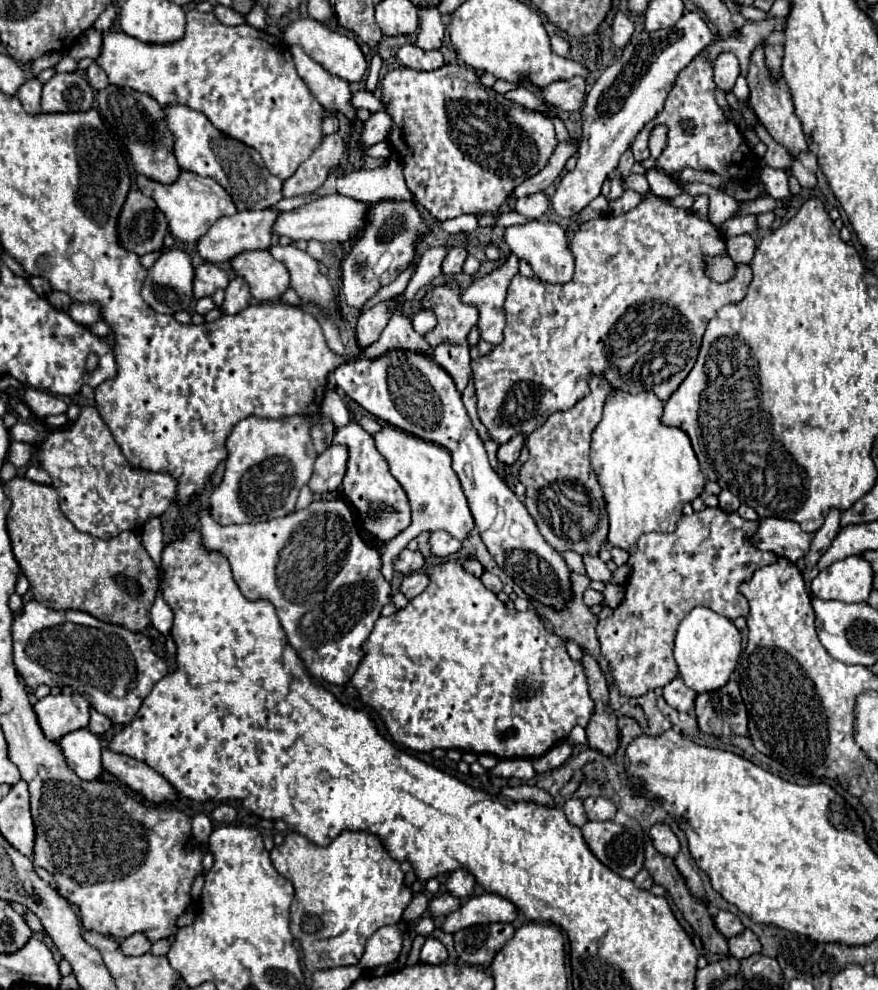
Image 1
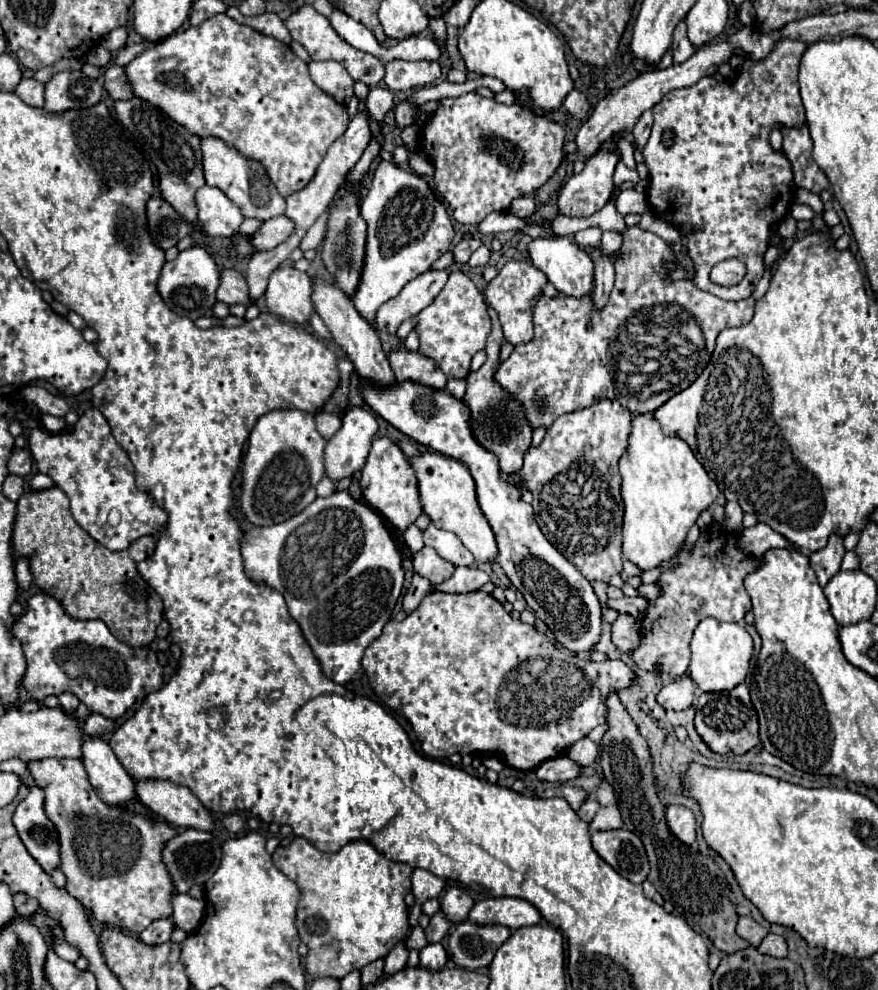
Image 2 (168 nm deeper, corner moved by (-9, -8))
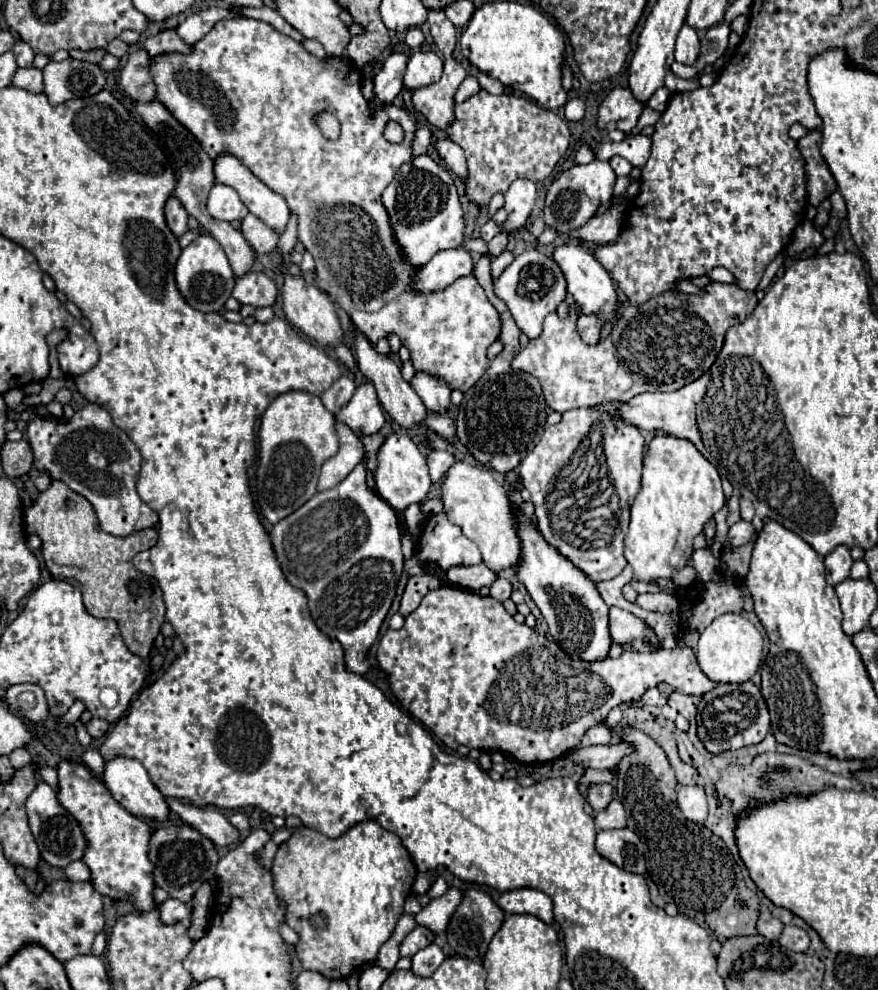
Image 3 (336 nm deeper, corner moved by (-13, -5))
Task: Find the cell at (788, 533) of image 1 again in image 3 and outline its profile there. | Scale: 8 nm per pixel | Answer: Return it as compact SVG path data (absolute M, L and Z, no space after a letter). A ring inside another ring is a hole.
M737 522L729 528L729 534L727 534L727 540L731 546L743 546L747 544L751 538L755 536L755 530L753 530L753 524L751 522Z

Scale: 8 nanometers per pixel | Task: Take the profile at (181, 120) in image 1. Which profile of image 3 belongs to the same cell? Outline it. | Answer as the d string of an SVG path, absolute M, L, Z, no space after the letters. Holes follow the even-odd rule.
M223 154L217 158L215 178L217 178L217 182L235 188L251 214L261 218L277 234L283 234L283 230L289 222L289 216L291 216L287 202L279 194L269 190L235 156Z

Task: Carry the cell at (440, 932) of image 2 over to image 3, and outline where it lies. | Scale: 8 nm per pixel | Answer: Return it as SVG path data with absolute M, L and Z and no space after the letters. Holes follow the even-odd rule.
M415 928L411 930L405 938L403 938L403 944L401 944L401 956L413 956L415 952L419 952L421 948L429 946L433 942L433 934L429 934L427 928Z

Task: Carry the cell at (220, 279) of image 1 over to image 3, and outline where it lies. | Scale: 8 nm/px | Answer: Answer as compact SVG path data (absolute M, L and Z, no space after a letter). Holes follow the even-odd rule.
M249 272L247 276L237 278L233 298L237 298L241 304L249 304L253 308L265 308L265 306L273 306L277 302L277 294L279 294L279 288L269 276L265 276L265 290L261 290L261 286L257 284L257 274Z

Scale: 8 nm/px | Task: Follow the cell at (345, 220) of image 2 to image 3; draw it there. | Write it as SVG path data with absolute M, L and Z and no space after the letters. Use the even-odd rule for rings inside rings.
M237 18L237 20L221 20L217 22L209 34L205 34L197 44L193 44L193 52L189 56L185 54L161 54L151 62L151 76L155 78L157 84L157 100L161 104L165 104L165 108L199 140L199 144L203 146L203 150L209 154L211 160L217 160L221 154L233 154L235 158L241 160L243 166L247 166L265 186L269 186L273 192L281 194L289 206L289 210L297 216L299 226L297 226L297 236L299 242L303 242L303 246L311 252L311 256L315 258L315 282L317 282L317 270L319 270L319 288L323 292L327 292L331 296L333 302L337 302L351 318L351 322L355 324L355 330L359 330L371 344L377 344L379 338L387 338L389 334L397 334L403 342L403 346L411 352L413 358L413 368L415 372L427 372L429 376L435 376L443 382L447 382L447 386L451 390L461 390L467 392L481 376L483 372L489 368L489 358L487 358L487 348L497 340L499 332L501 332L501 320L497 310L493 308L493 304L487 300L481 284L475 280L475 276L463 276L459 280L455 280L455 284L437 290L437 292L429 292L429 294L419 294L413 292L413 268L409 260L403 256L401 246L395 240L393 234L393 226L389 220L389 214L381 202L381 194L387 188L387 184L393 180L393 176L397 174L397 170L401 168L401 164L411 162L413 160L413 152L411 152L411 144L415 138L415 120L403 110L403 108L391 108L391 106L381 106L381 108L371 108L371 104L363 98L361 94L361 70L355 68L355 64L349 66L351 60L345 60L341 56L325 56L325 58L317 58L311 52L307 52L303 48L301 42L295 42L293 38L279 34L273 26L259 22L259 20L251 20L251 18ZM319 110L327 110L333 112L341 124L341 134L337 140L325 140L323 134L319 132L317 124L315 124L315 116L319 114ZM389 120L397 120L403 130L405 130L405 140L401 144L391 144L383 138L383 128Z

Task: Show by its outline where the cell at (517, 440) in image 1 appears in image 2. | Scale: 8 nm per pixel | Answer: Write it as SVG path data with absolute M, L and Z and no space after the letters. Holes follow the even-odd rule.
M489 309L491 321L493 321L493 329L487 337L485 343L485 353L487 353L487 361L481 365L479 371L469 373L467 377L467 395L465 395L465 403L471 409L471 427L473 427L473 435L475 439L487 449L493 451L499 457L499 467L505 475L515 473L523 467L523 455L527 453L527 449L531 447L531 427L527 427L527 419L523 419L523 407L519 407L519 401L511 399L495 381L493 381L493 373L499 365L499 349L503 343L503 331L499 327L499 319L495 315L495 311Z

